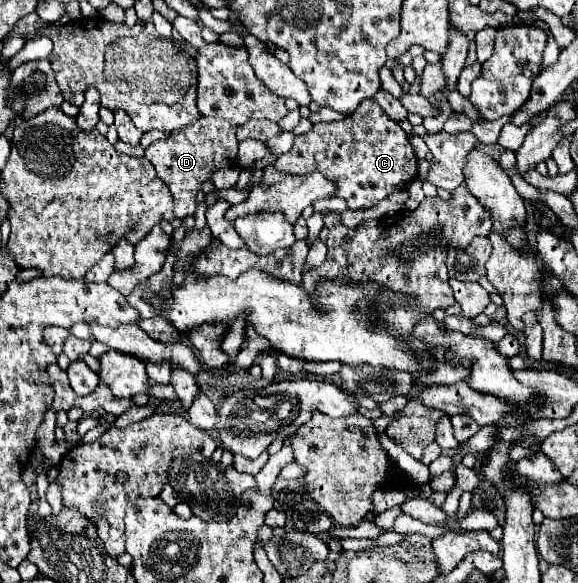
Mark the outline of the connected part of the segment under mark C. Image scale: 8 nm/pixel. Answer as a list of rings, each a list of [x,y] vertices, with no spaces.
[[[375,99],[361,101],[355,115],[341,121],[321,121],[311,131],[295,137],[289,153],[279,155],[275,165],[287,173],[321,171],[337,183],[337,195],[345,197],[349,209],[369,209],[397,191],[399,183],[417,177],[417,157],[405,131],[385,115]]]

